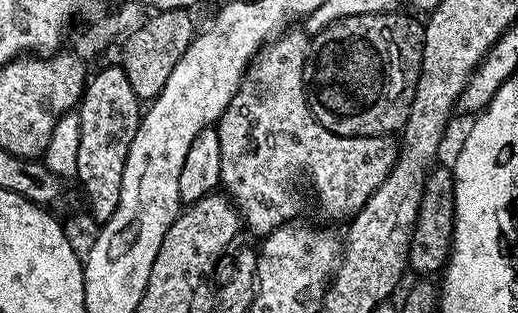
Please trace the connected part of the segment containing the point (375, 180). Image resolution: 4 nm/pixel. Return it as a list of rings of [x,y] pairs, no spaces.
[[[291,28],[279,35],[278,38],[267,43],[258,54],[255,55],[250,66],[247,67],[247,73],[244,74],[242,82],[239,83],[237,92],[233,96],[233,100],[229,100],[229,108],[225,108],[225,112],[219,117],[217,129],[219,131],[219,139],[221,140],[221,186],[228,198],[235,203],[235,209],[238,210],[239,216],[244,227],[247,226],[253,233],[258,236],[266,236],[271,234],[279,226],[285,226],[288,222],[294,222],[302,219],[303,214],[307,214],[310,210],[316,210],[319,214],[324,214],[327,218],[344,218],[350,219],[358,214],[359,209],[366,204],[369,196],[373,196],[373,192],[377,192],[377,188],[381,188],[381,184],[385,184],[385,180],[389,176],[389,172],[393,168],[393,164],[399,159],[399,146],[396,139],[391,136],[369,136],[368,138],[350,138],[349,136],[341,136],[329,132],[329,128],[325,128],[313,116],[311,106],[307,102],[307,92],[304,83],[301,81],[301,64],[306,63],[307,51],[309,49],[309,38],[302,29]]]

